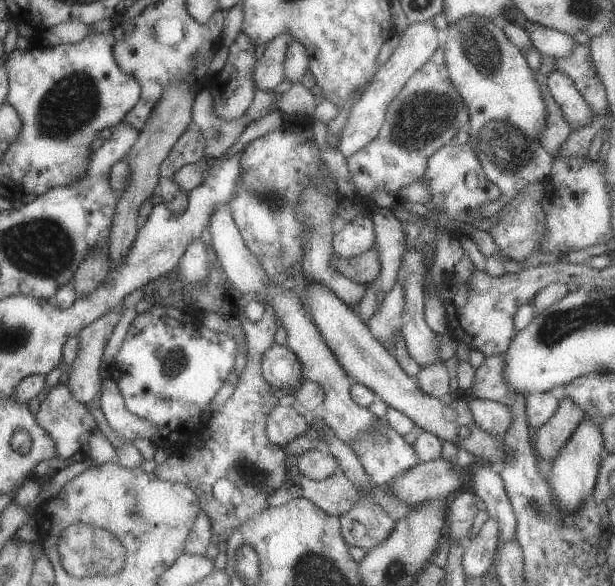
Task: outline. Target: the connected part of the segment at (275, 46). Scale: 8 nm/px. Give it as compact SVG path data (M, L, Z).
M281 33L268 42L261 59L256 61L252 70L252 82L256 87L269 92L271 87L277 87L282 82L285 49L289 41L293 41L293 37Z

